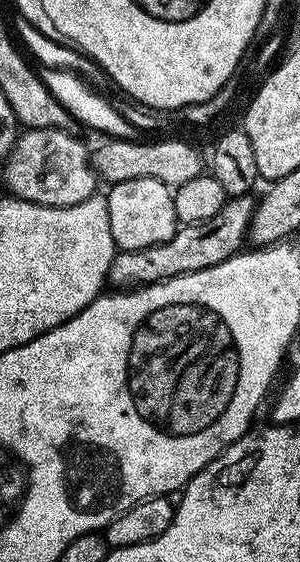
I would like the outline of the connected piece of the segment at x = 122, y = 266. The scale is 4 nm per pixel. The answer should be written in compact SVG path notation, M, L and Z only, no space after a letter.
M250 194L231 196L220 214L216 214L216 218L208 218L199 224L181 225L167 244L157 244L131 252L115 251L109 283L118 290L133 290L141 288L143 284L156 284L160 280L171 280L173 276L183 276L185 272L211 268L238 255L248 240L255 203L255 197Z

